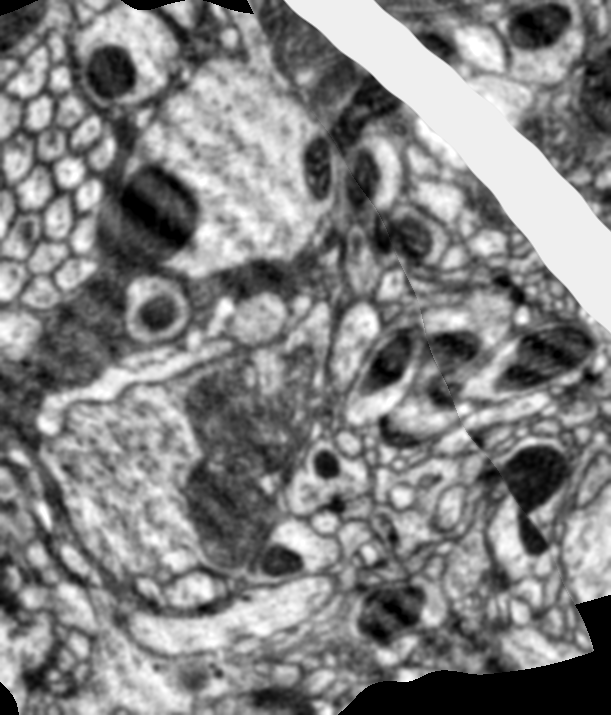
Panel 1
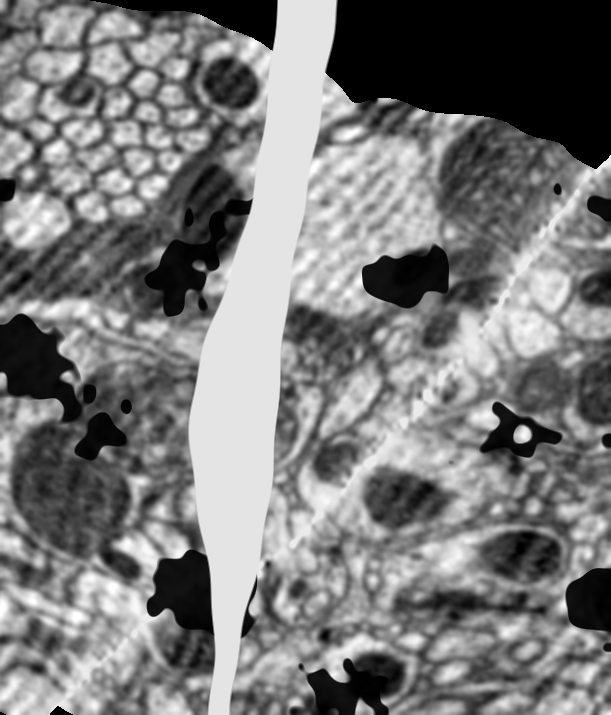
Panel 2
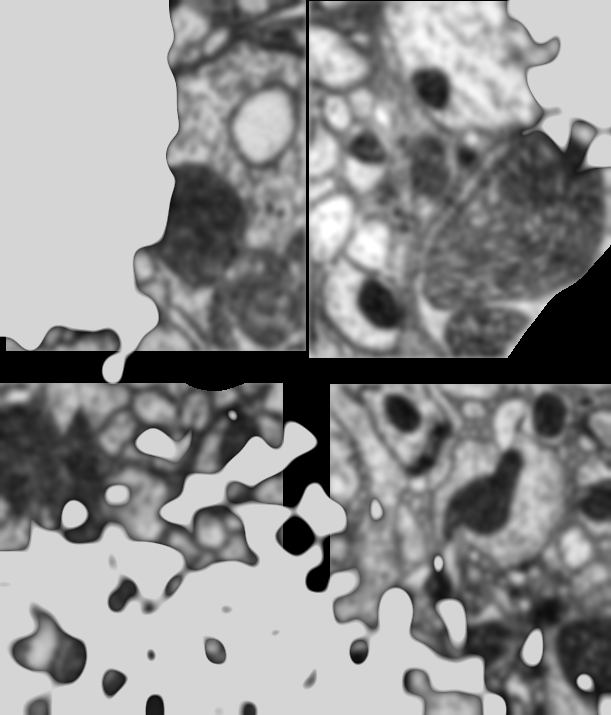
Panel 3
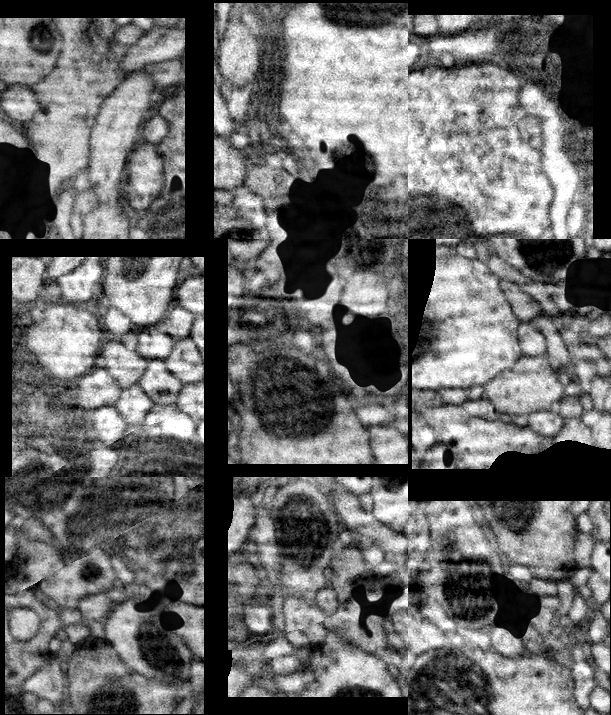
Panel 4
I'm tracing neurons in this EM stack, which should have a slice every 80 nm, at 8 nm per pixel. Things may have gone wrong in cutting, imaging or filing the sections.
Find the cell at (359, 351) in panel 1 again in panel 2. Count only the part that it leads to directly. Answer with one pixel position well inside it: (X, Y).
(356, 393)

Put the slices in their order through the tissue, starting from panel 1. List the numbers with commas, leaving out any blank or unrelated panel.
1, 4, 2, 3

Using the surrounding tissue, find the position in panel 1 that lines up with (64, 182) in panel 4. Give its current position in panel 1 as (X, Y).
(230, 665)

